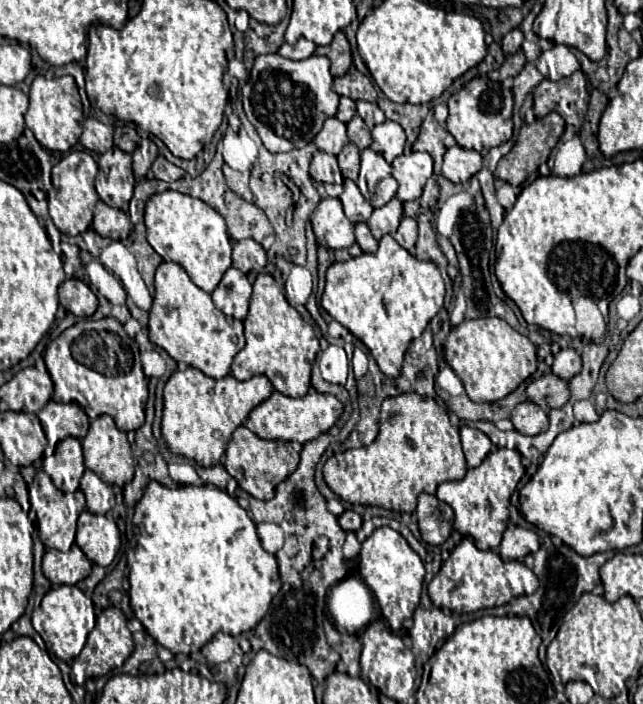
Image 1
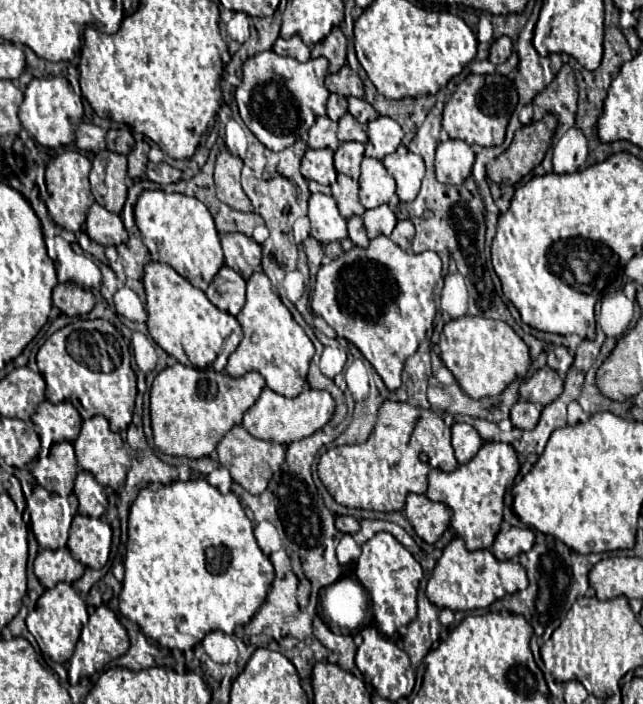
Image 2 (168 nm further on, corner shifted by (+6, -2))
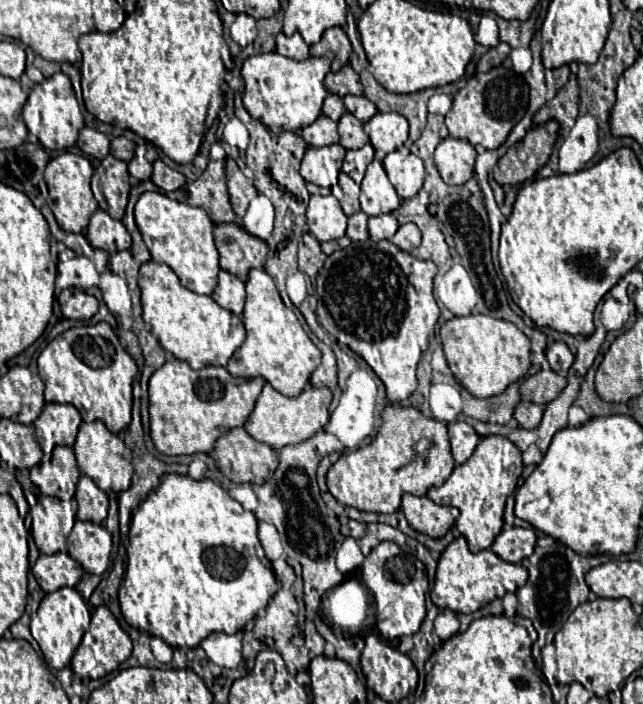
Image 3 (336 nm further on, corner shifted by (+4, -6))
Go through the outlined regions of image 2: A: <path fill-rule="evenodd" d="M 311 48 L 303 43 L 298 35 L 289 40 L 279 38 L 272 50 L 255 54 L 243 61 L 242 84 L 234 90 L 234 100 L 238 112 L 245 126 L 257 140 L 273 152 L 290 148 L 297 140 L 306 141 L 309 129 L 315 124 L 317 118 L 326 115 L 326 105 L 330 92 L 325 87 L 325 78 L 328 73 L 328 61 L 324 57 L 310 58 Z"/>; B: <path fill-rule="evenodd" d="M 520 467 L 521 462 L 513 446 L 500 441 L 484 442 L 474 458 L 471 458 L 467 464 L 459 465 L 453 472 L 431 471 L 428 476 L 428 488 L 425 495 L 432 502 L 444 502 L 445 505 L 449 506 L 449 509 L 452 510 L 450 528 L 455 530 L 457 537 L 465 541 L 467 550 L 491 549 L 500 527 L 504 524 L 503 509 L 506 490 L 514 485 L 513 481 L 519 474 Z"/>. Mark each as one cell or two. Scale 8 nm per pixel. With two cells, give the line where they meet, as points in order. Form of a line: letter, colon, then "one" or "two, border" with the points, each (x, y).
A: two, border (272, 48), (278, 55), (287, 55), (298, 61), (307, 61), (310, 58)
B: one

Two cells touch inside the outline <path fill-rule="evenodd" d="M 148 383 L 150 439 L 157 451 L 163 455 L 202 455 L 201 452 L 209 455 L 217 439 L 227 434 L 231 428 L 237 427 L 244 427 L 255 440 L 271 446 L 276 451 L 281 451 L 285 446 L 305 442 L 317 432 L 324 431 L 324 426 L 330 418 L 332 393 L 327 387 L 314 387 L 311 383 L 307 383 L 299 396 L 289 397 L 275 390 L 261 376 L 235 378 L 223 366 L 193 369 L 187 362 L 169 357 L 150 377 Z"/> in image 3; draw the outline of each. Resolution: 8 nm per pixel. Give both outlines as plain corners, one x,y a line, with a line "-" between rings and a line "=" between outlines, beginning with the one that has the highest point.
167,358
148,382
150,439
163,455
209,455
215,442
231,428
244,427
257,398
265,387
265,378
235,378
226,367
205,366
193,369
187,362
=
266,383
257,398
253,412
245,421
244,428
255,440
281,451
285,446
305,442
317,432
324,431
324,426
330,418
331,399
332,393
329,388
314,387
311,383
307,383
303,392
295,397
281,394
271,384

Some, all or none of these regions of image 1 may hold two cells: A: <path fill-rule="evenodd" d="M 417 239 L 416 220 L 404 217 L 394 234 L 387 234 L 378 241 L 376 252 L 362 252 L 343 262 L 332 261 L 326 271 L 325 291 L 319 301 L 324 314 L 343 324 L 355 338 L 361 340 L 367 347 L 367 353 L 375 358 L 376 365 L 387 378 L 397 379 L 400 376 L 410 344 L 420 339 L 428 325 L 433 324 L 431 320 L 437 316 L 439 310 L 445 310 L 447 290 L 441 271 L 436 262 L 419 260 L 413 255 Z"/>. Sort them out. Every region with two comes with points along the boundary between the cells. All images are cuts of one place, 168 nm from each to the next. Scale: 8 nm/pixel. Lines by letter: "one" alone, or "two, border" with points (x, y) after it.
A: two, border (392, 235), (401, 246), (412, 255)

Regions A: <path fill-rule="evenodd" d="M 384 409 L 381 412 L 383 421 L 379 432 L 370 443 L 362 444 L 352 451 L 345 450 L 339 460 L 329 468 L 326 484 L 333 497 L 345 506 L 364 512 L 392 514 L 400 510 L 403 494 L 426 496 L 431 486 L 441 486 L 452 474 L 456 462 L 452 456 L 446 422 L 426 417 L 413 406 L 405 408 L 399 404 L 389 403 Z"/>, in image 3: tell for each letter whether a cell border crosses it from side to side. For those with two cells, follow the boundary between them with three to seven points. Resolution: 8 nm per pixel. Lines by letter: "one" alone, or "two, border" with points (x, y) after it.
A: one

